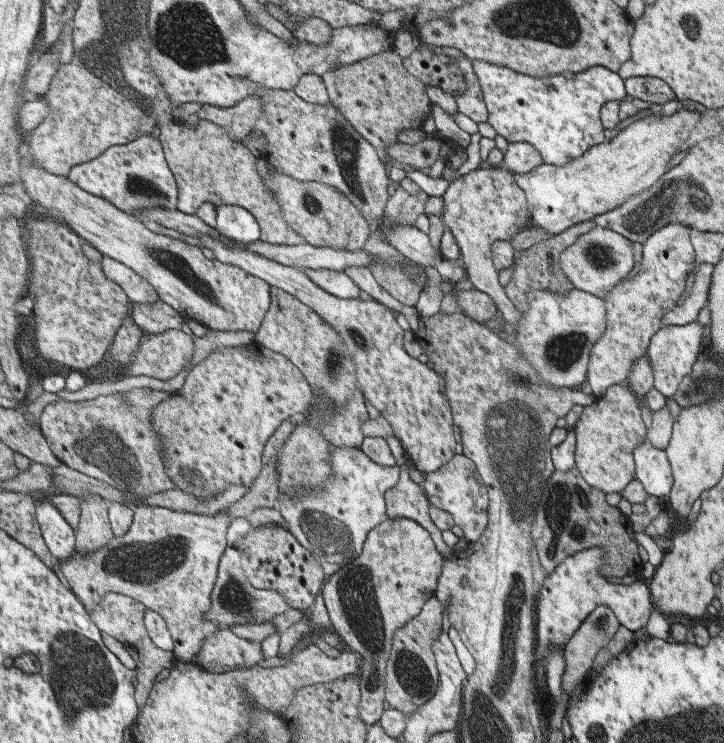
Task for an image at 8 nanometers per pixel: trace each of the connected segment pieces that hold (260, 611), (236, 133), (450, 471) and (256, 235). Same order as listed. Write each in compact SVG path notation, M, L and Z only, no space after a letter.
M232 544L232 550L223 555L224 562L219 562L220 586L215 586L216 594L211 594L211 602L214 605L208 613L208 618L216 624L216 628L230 629L235 625L265 624L288 610L287 600L282 594L275 590L262 590L252 586L241 567L241 552L238 546Z
M258 95L245 98L231 107L219 107L205 104L198 113L190 115L185 125L196 127L202 119L209 120L223 127L236 141L242 141L255 127L257 120L263 114L263 100Z
M458 451L446 465L434 472L428 472L421 484L430 505L450 513L456 526L462 528L464 538L470 543L476 542L482 536L488 524L489 496L479 475L475 462Z
M238 205L216 206L217 221L214 227L221 235L235 243L249 245L261 237L261 228L254 215Z

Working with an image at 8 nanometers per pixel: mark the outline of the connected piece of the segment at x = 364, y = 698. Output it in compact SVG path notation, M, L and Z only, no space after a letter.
M388 518L371 530L360 556L353 558L348 566L342 567L331 575L328 584L323 584L321 593L329 612L332 630L342 636L347 649L359 652L364 657L360 660L359 671L360 685L363 687L359 702L359 716L369 726L378 723L385 711L384 678L394 633L402 629L410 618L418 616L422 604L434 596L434 590L439 586L438 576L442 572L442 564L444 564L442 554L427 528L410 518Z

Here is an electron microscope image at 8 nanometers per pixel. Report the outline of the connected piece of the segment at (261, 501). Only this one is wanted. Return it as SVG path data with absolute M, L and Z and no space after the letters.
M277 457L271 458L271 461L265 465L262 474L250 486L249 493L223 510L228 517L231 519L248 517L255 508L277 508L275 504L280 491L279 478L275 468L276 460Z

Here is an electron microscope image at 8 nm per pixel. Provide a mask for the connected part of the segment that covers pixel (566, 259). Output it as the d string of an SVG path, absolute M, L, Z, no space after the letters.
M600 226L580 235L574 244L558 254L558 260L564 274L572 279L576 289L588 291L600 298L605 298L634 268L634 254L632 254L630 239Z

